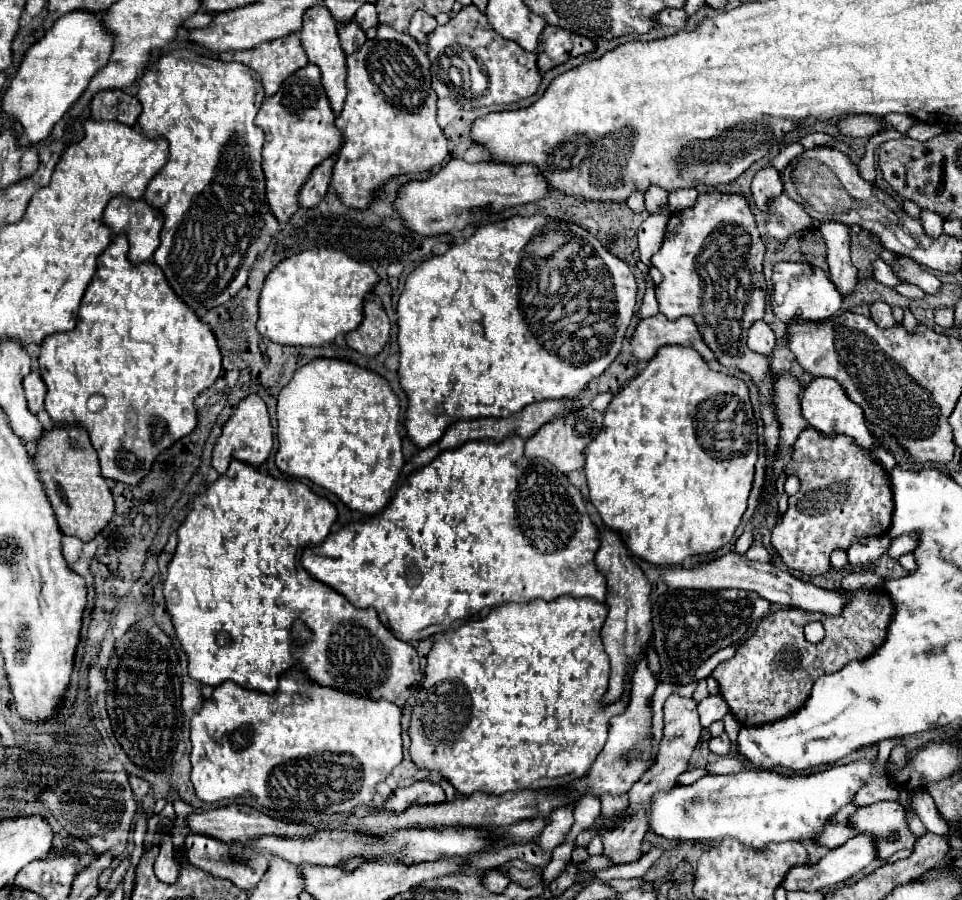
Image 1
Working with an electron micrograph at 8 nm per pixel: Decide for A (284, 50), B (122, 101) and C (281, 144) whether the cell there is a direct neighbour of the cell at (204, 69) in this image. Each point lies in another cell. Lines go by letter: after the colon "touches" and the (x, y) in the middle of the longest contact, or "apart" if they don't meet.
A: touches (249, 67)
B: touches (141, 108)
C: touches (262, 169)

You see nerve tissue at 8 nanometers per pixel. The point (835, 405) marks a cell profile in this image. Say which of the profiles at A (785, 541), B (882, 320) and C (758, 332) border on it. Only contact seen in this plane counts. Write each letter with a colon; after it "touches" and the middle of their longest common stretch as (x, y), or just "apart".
A: touches (855, 441)
B: apart
C: apart

